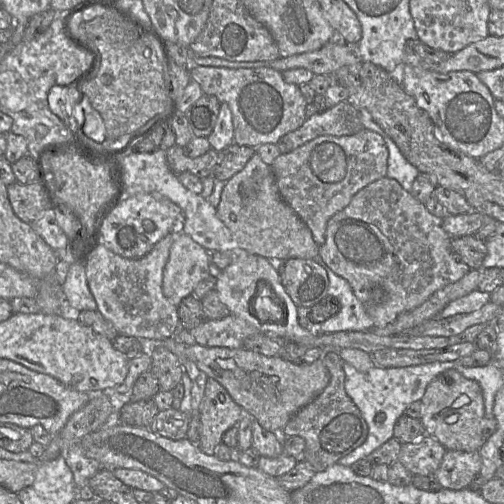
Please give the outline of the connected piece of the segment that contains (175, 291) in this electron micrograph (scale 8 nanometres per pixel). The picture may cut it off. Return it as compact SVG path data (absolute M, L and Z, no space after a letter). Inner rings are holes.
M175 229L169 258L163 270L162 287L165 297L178 307L180 302L193 294L196 286L210 275L209 265L210 252L182 231Z

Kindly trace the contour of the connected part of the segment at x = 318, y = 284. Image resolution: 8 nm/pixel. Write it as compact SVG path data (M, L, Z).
M291 258L276 263L282 284L298 307L311 308L328 296L327 272L314 259Z

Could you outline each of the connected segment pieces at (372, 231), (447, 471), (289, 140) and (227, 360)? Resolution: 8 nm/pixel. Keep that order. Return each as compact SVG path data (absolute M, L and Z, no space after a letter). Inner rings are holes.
M383 177L358 191L348 206L329 219L319 256L334 273L349 282L355 296L373 320L374 328L383 328L471 270L453 253L451 241L452 238L443 229L442 218L432 215L426 205L415 199L399 182Z
M447 450L434 477L445 489L462 490L468 488L480 468L479 452Z
M340 102L307 118L298 129L282 136L276 145L285 154L318 136L350 136L363 128L359 110L349 102Z
M173 338L155 342L151 345L161 345L175 354L181 360L190 360L209 378L219 382L230 394L232 399L244 409L244 414L253 416L266 430L279 433L288 421L300 409L313 401L329 384L330 373L322 359L309 365L298 365L282 359L279 356L268 357L244 348L229 349L223 347L208 347L199 344L186 345Z

